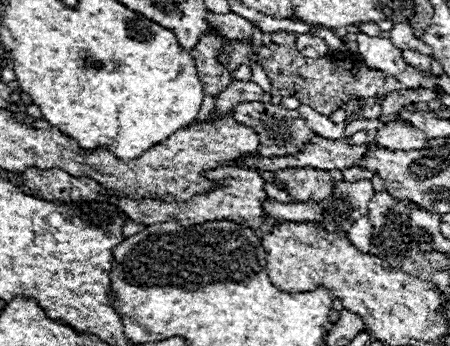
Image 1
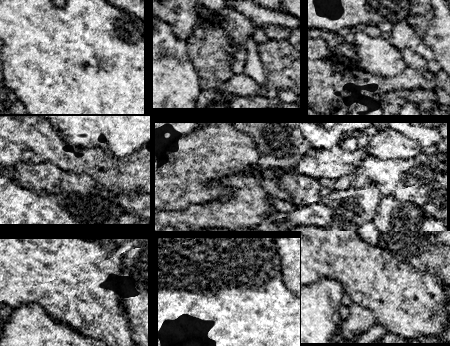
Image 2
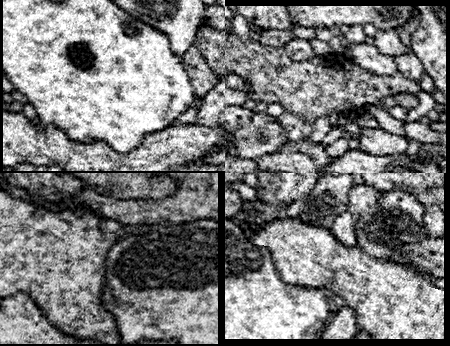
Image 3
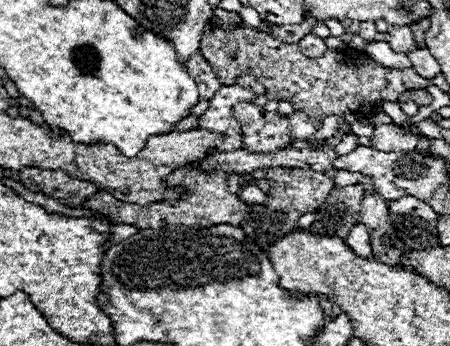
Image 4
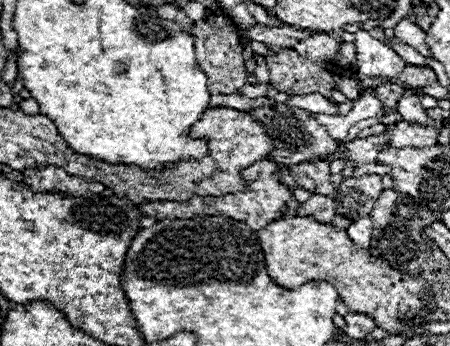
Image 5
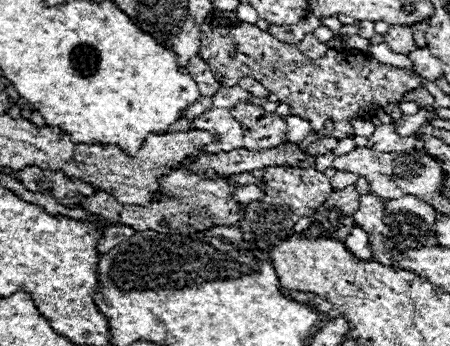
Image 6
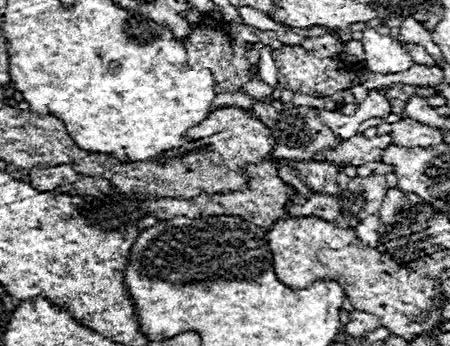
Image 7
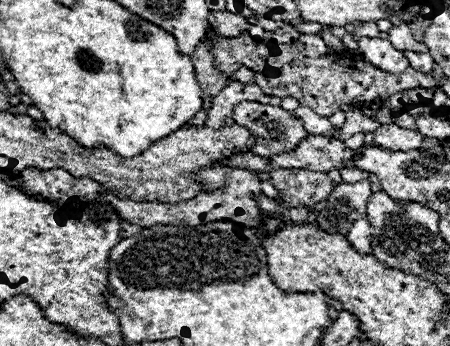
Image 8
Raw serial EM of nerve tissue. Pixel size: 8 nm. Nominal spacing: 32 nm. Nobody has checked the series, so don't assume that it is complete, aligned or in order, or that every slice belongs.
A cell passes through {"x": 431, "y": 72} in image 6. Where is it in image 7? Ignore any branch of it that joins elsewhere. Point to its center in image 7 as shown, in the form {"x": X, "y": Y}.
{"x": 422, "y": 58}

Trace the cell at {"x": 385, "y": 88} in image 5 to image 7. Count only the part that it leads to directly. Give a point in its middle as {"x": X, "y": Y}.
{"x": 398, "y": 96}

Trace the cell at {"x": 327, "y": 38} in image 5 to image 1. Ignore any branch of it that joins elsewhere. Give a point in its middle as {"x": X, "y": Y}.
{"x": 308, "y": 45}

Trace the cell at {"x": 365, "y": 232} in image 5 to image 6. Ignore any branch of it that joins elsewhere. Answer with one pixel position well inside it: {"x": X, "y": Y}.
{"x": 358, "y": 243}

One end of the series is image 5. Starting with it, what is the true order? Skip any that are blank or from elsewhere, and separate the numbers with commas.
5, 7, 2, 1, 8, 3, 4, 6

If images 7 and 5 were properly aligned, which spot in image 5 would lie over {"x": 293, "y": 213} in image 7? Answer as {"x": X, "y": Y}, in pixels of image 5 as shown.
{"x": 286, "y": 215}

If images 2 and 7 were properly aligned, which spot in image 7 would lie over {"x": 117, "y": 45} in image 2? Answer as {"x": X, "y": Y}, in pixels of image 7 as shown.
{"x": 124, "y": 47}

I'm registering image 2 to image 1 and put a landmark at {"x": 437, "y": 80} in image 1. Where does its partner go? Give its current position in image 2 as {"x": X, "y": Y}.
{"x": 437, "y": 81}

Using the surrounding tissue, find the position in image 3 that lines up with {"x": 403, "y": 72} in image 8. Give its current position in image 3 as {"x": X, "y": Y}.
{"x": 390, "y": 76}

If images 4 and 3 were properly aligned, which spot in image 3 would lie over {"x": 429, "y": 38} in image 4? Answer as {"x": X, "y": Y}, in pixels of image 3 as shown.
{"x": 416, "y": 42}

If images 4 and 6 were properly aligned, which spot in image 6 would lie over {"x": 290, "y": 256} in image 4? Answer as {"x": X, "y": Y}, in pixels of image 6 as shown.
{"x": 290, "y": 256}

